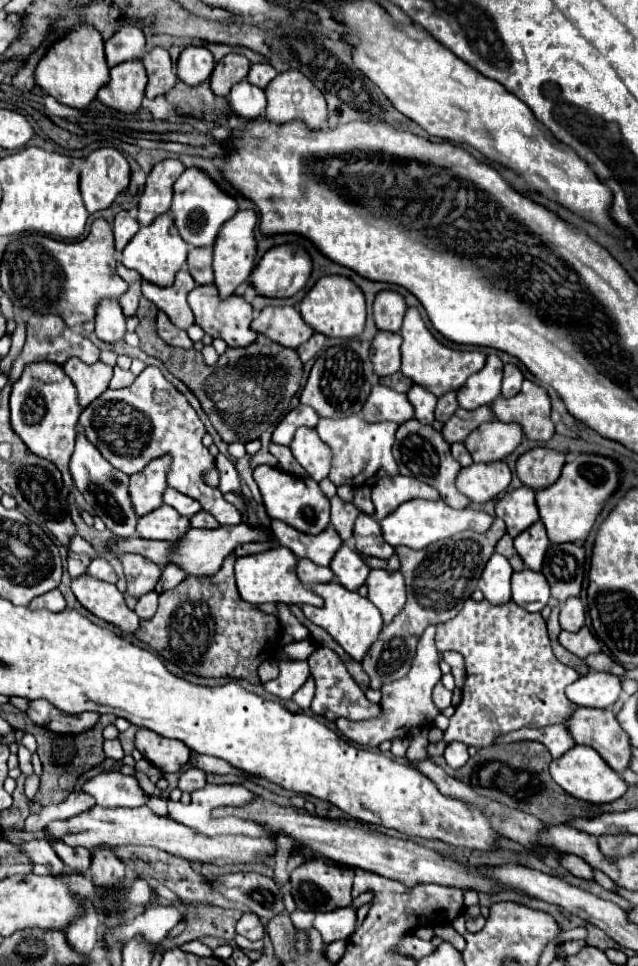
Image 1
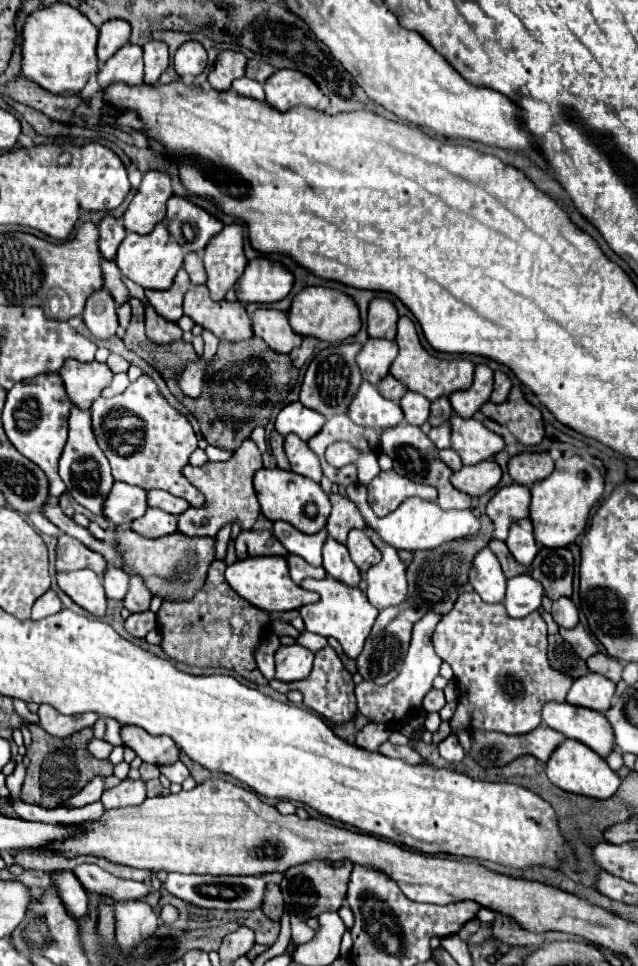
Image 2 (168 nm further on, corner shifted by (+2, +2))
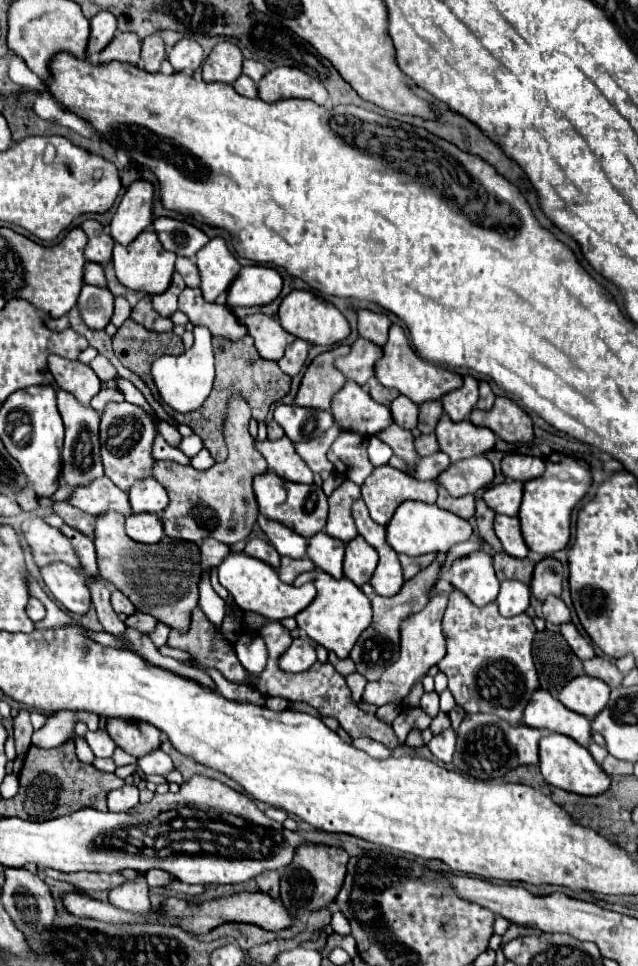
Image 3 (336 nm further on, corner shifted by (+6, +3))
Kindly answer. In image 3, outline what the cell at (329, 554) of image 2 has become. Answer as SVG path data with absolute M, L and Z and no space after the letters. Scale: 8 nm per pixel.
M318 532L308 540L308 558L316 564L316 568L328 572L334 578L342 578L342 562L344 562L344 542L328 536L326 532Z

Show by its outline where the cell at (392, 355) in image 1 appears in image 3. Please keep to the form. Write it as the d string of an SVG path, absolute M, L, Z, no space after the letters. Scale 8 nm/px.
M358 338L352 344L352 350L336 360L336 368L350 380L366 386L366 382L374 376L374 364L380 360L382 348L366 338Z

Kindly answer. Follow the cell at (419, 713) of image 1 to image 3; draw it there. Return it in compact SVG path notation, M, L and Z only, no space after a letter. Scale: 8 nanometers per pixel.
M436 594L422 612L418 612L414 616L408 616L402 622L402 628L400 628L400 660L394 666L390 666L378 682L368 682L366 684L364 694L362 694L364 702L384 706L392 700L404 700L408 696L408 692L412 690L412 686L418 680L422 680L428 674L428 670L444 658L446 646L444 646L444 636L442 636L442 630L440 630L440 622L442 622L442 616L444 616L444 610L446 610L446 602L448 602L448 596L438 596Z

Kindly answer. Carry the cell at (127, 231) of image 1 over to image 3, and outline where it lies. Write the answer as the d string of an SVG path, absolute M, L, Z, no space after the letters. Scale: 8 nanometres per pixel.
M86 220L82 224L84 232L88 234L88 248L86 248L86 258L90 262L100 262L108 264L112 260L112 248L114 248L114 238L106 232L106 228L98 220Z

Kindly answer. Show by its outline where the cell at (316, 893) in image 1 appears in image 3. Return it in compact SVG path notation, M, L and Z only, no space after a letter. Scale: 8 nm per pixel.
M306 844L296 850L296 856L288 868L282 870L280 878L280 900L286 910L296 916L304 918L306 914L326 908L334 902L340 886L344 884L347 874L348 854L342 848L326 846L326 844Z

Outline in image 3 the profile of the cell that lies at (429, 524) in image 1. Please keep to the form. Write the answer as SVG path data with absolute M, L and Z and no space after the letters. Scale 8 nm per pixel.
M406 500L402 502L392 520L386 524L386 540L388 544L398 552L398 554L408 554L408 556L420 556L428 552L448 552L454 544L466 542L472 536L472 526L468 520L440 510L436 504L424 504L416 500Z

